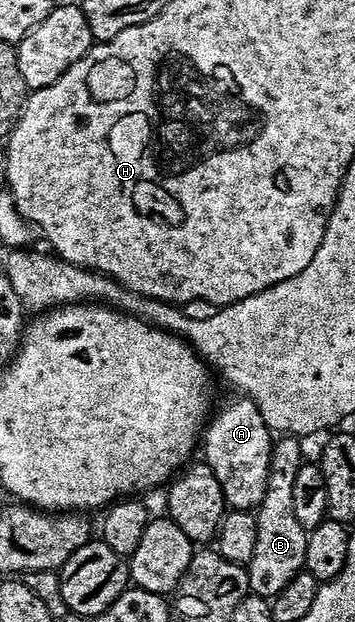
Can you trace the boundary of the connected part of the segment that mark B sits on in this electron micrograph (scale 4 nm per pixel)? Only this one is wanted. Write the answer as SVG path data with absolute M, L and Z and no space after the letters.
M282 436L270 448L268 489L256 511L256 548L246 566L250 593L259 594L261 598L273 600L282 591L284 584L288 584L288 580L292 580L292 576L296 576L304 568L308 531L300 524L300 520L296 520L296 511L292 508L292 484L296 480L296 472L300 472L304 465L302 446L298 442L301 441L297 437Z

